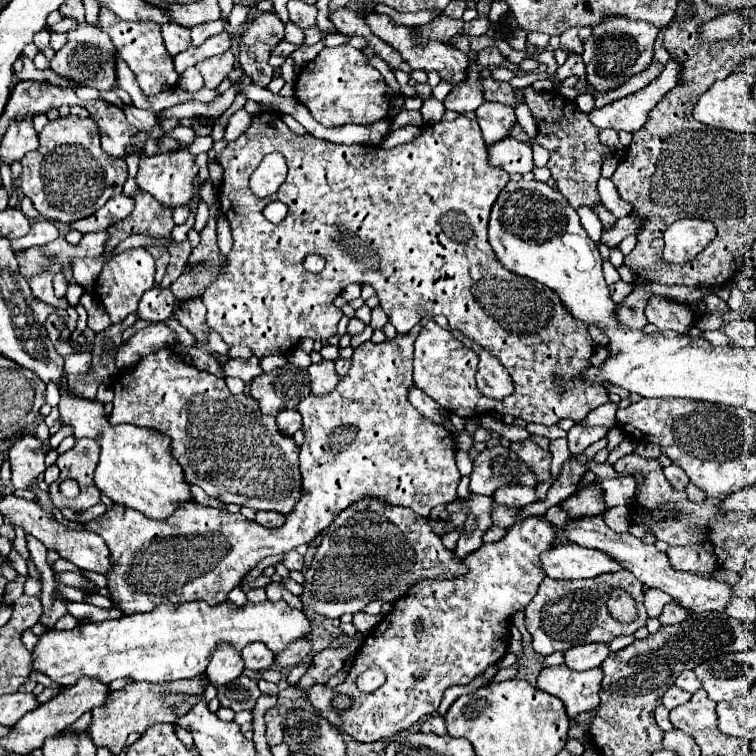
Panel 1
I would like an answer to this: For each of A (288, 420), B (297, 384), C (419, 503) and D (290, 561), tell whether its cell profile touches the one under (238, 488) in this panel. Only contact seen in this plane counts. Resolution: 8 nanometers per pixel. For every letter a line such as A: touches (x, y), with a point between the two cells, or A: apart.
A: touches (279, 430)
B: touches (258, 405)
C: touches (300, 483)
D: apart

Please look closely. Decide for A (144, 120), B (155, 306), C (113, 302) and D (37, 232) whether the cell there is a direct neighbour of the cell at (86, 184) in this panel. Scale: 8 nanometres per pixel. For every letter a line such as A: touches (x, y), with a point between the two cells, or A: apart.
A: apart
B: apart
C: apart
D: touches (51, 221)

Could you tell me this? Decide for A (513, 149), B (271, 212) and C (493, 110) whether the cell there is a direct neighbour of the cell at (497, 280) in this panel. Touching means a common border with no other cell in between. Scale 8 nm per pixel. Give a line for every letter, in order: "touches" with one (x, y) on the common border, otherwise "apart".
A: touches (495, 164)
B: touches (271, 202)
C: touches (482, 133)

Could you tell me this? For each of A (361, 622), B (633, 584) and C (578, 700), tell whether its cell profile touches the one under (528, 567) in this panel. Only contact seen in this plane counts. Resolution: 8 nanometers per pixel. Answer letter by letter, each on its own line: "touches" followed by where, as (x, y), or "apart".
A: touches (375, 626)
B: touches (536, 592)
C: apart

